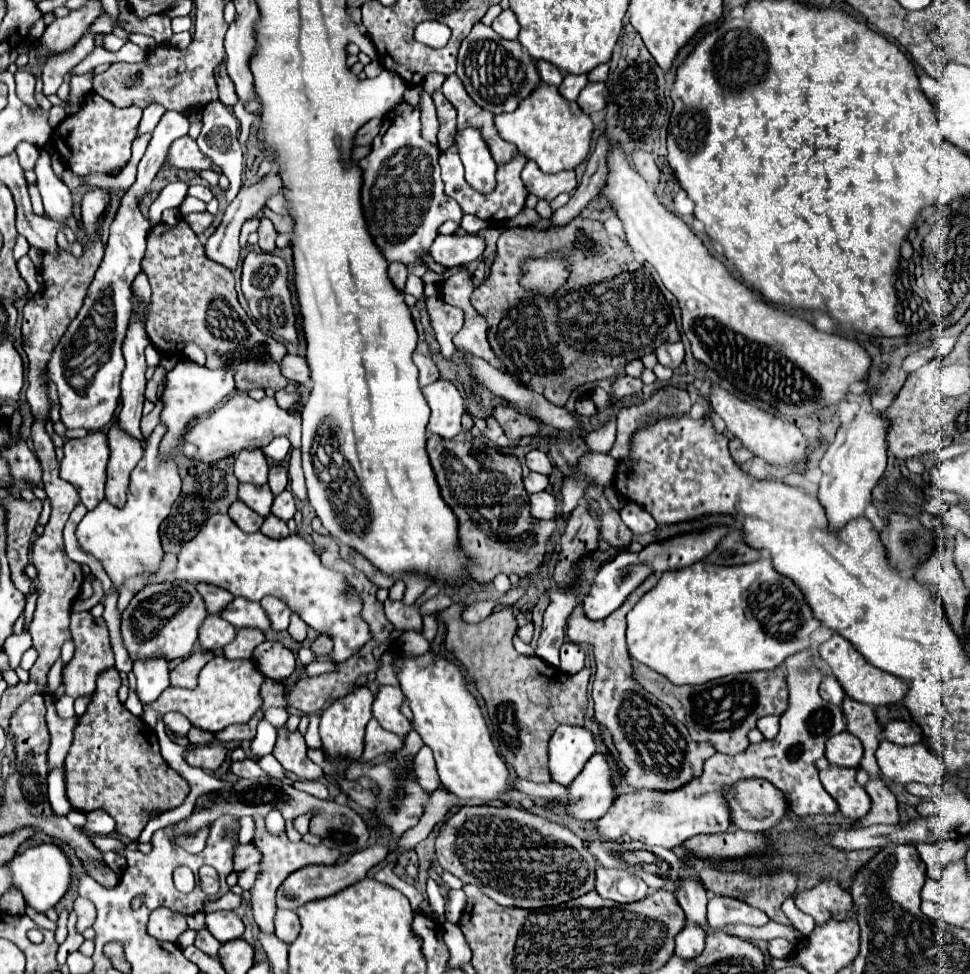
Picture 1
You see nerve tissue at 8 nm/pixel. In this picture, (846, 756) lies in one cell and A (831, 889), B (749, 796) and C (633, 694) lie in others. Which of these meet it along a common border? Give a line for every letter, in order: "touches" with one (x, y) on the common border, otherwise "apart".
A: apart
B: apart
C: apart

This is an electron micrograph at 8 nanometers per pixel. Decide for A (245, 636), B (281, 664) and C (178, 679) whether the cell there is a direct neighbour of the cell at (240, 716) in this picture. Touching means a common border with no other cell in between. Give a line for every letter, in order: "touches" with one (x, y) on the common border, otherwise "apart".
A: touches (234, 659)
B: touches (258, 668)
C: touches (197, 677)

